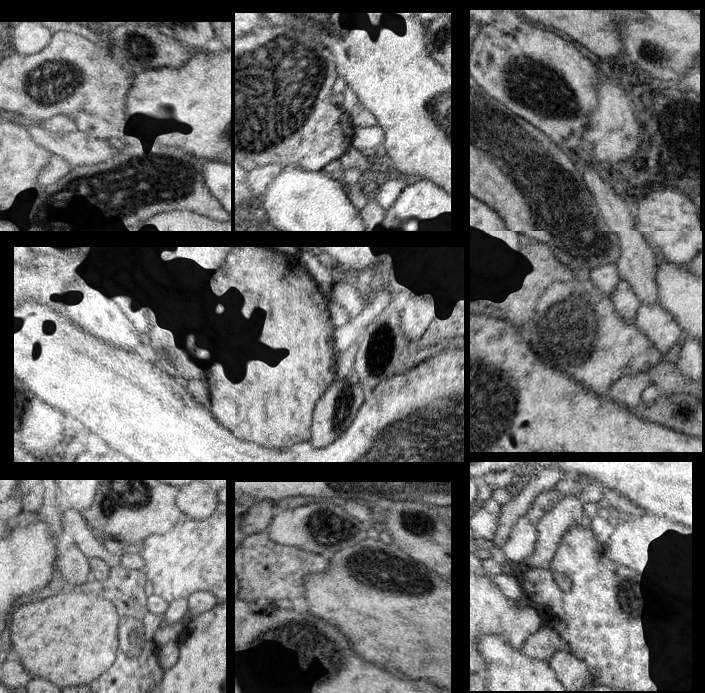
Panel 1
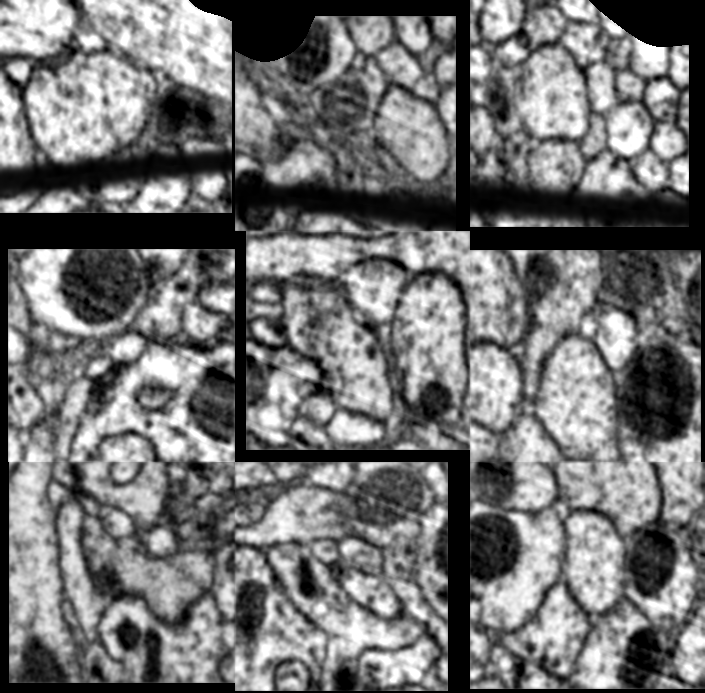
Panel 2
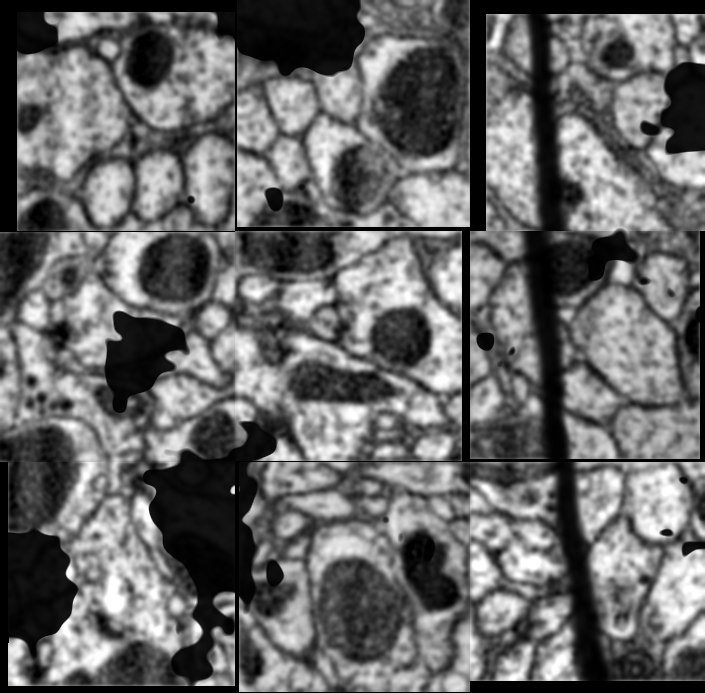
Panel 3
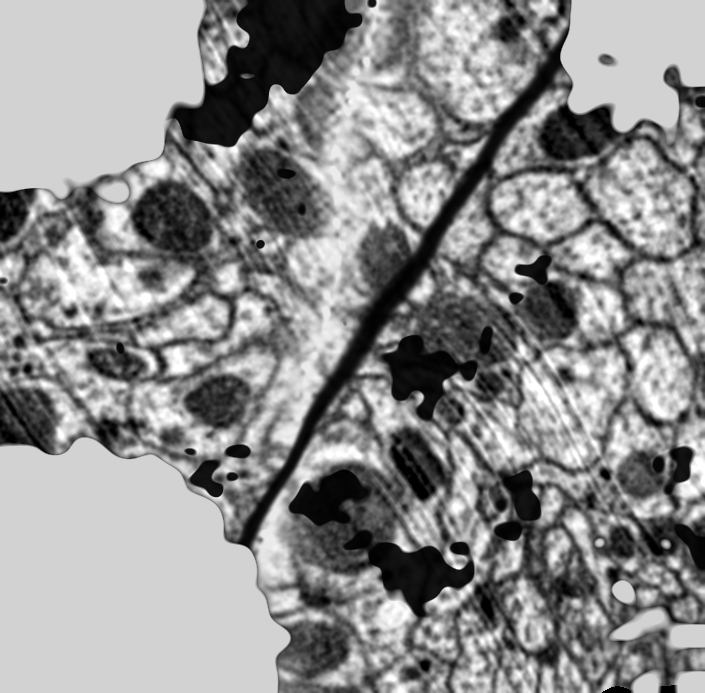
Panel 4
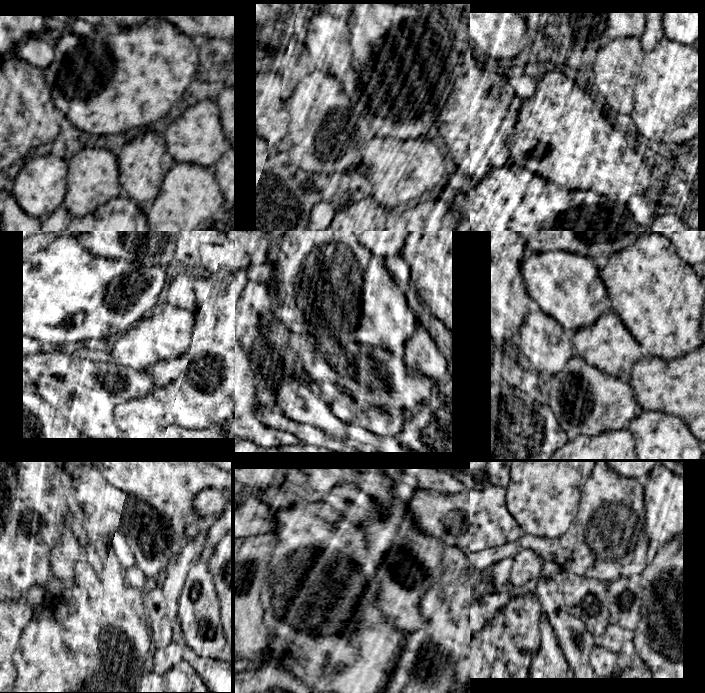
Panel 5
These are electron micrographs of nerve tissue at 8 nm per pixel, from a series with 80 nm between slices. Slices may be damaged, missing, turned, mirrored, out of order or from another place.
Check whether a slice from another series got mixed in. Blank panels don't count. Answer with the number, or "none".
1

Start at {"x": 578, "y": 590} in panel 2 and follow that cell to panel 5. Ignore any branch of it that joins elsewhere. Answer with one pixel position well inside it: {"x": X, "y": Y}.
{"x": 670, "y": 453}

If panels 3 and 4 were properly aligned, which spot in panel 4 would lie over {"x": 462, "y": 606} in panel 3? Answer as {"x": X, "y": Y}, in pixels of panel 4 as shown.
{"x": 453, "y": 484}

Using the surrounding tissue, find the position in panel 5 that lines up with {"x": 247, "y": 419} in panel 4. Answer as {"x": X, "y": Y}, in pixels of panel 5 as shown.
{"x": 231, "y": 395}

